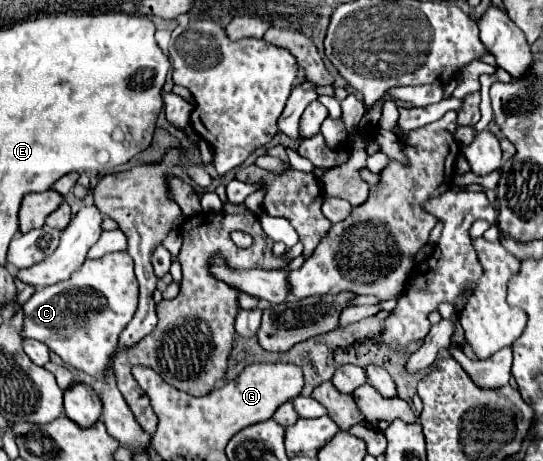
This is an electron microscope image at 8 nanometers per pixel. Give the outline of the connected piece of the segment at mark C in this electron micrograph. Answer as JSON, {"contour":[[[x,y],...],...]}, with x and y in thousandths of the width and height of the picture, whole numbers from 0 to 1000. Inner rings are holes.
{"contour":[[[208,547],[208,551],[193,551],[179,564],[157,564],[157,573],[131,599],[131,607],[64,629],[64,638],[42,664],[46,690],[42,690],[39,729],[64,733],[64,738],[87,746],[90,759],[98,759],[120,790],[186,820],[193,807],[193,794],[201,790],[201,768],[215,751],[219,725],[227,720],[227,711],[241,698],[241,690],[249,681],[252,646],[256,646],[256,616],[252,616],[249,590],[245,590],[245,564],[234,547]],[[145,638],[171,638],[182,651],[171,651],[171,659],[179,655],[175,664],[157,664],[149,655],[149,646],[142,646]]]}

